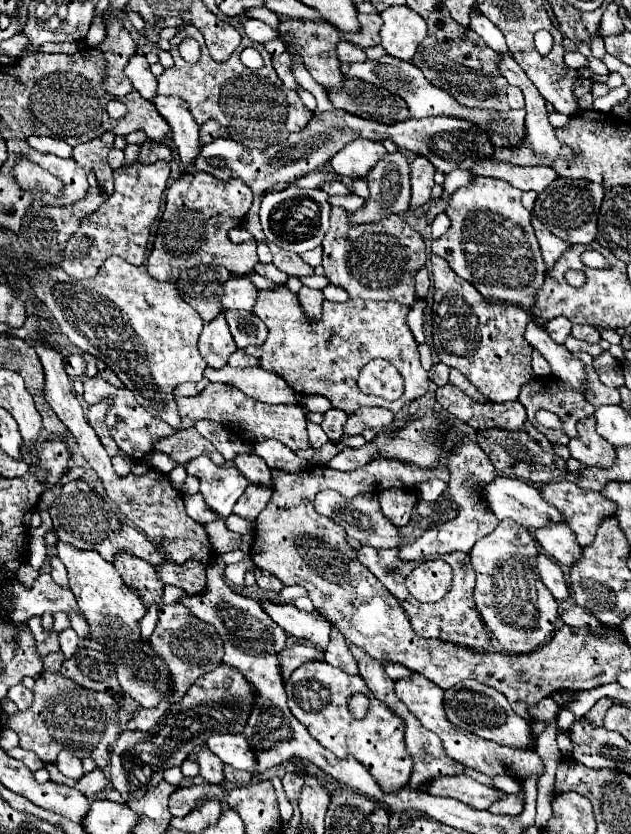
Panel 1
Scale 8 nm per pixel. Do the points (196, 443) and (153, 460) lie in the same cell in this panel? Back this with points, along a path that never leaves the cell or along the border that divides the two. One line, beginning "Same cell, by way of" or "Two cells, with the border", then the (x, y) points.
Two cells, with the border (155, 449), (159, 450), (160, 452), (163, 452), (164, 454), (167, 454), (167, 457), (170, 457), (171, 461), (176, 461), (179, 465)

